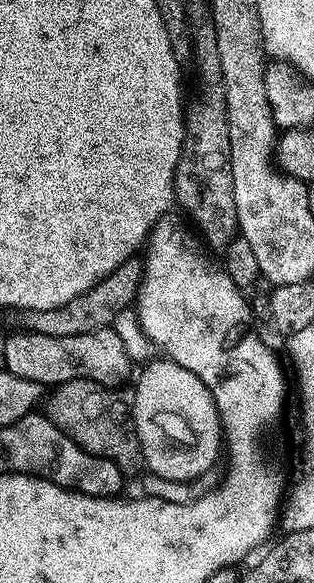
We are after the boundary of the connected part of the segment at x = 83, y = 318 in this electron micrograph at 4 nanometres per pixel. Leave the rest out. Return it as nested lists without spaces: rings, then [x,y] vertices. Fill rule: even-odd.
[[[138,255],[132,256],[124,263],[120,263],[120,267],[116,267],[116,271],[108,274],[103,281],[96,283],[96,287],[84,291],[84,295],[76,295],[76,299],[68,299],[68,303],[64,303],[60,307],[25,310],[25,328],[34,333],[56,335],[57,337],[84,335],[92,331],[109,329],[127,312],[125,309],[129,305],[131,308],[137,302],[138,292],[142,287],[143,270],[143,258]]]

